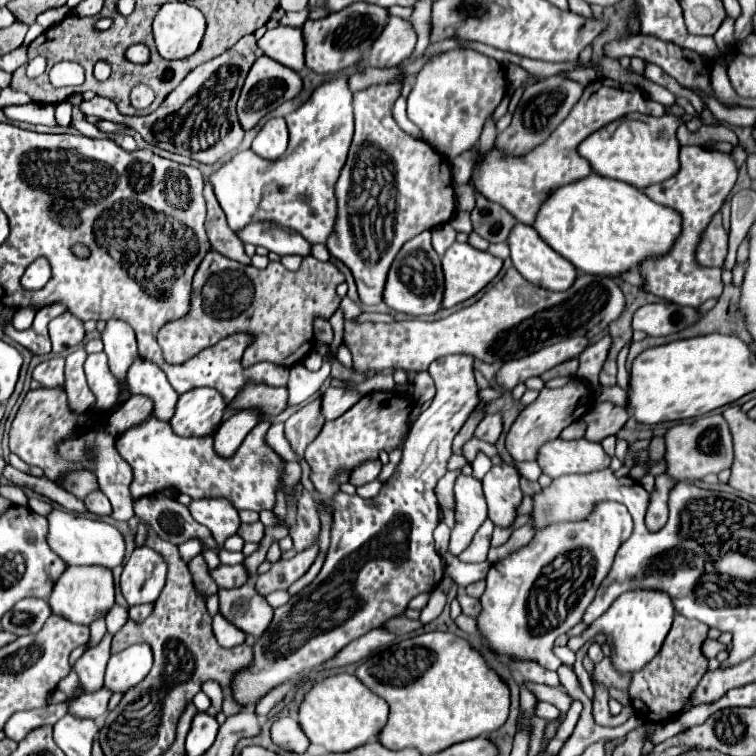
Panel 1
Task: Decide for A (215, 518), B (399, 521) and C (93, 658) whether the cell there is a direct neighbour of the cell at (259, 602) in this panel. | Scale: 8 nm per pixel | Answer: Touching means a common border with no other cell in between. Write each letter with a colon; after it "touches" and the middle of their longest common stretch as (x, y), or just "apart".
A: apart
B: touches (268, 625)
C: apart

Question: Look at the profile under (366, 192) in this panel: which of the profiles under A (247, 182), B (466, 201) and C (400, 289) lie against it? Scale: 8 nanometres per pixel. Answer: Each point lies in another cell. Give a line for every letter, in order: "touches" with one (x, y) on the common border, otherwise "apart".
A: touches (343, 167)
B: touches (454, 197)
C: touches (395, 258)

